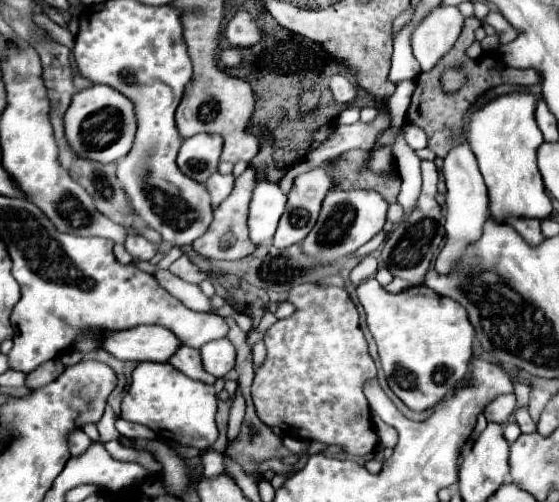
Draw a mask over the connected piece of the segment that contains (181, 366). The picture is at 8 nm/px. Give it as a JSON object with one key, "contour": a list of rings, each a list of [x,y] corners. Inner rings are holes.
{"contour":[[[180,346],[168,360],[168,364],[172,364],[176,370],[184,372],[186,376],[194,378],[194,380],[202,380],[202,382],[208,382],[208,384],[214,384],[214,376],[206,374],[202,370],[202,364],[200,364],[200,354],[198,350],[194,348],[188,348],[188,346]]]}

